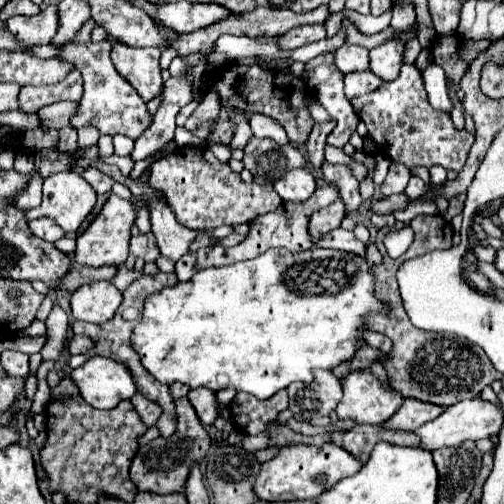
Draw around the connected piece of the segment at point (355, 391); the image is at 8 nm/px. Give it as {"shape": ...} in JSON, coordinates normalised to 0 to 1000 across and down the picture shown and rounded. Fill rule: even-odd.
{"shape":[[[698,736],[690,752],[679,752],[679,772],[683,788],[667,819],[706,843],[762,843],[802,796],[794,780],[766,776],[738,736]]]}

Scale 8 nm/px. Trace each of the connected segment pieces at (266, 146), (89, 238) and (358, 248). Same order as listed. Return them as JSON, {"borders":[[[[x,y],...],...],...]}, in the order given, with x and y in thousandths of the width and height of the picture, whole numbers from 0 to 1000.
{"borders":[[[[500,272],[484,292],[484,331],[504,347],[512,367],[548,363],[571,339],[607,331],[603,308],[579,288],[552,288],[548,280],[524,272]]],[[[218,387],[210,399],[206,415],[194,423],[194,431],[183,438],[183,446],[167,458],[167,466],[155,470],[155,490],[151,490],[151,518],[159,526],[183,526],[183,530],[202,530],[202,526],[246,526],[250,518],[250,494],[258,482],[258,454],[266,450],[270,438],[270,411],[234,391]]],[[[679,450],[659,454],[651,466],[643,466],[631,478],[631,490],[655,490],[655,494],[671,494],[671,498],[690,498],[690,502],[706,502],[706,506],[722,506],[726,502],[726,486],[714,482],[698,458],[687,458]]]]}

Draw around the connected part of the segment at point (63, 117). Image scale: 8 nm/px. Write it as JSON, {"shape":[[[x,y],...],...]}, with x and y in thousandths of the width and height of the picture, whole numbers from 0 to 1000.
{"shape":[[[119,200],[119,204],[107,204],[107,208],[83,212],[75,220],[75,232],[79,232],[79,244],[87,252],[123,256],[123,252],[139,252],[135,236],[139,236],[143,220],[151,220],[151,204],[143,204],[143,200]]]}

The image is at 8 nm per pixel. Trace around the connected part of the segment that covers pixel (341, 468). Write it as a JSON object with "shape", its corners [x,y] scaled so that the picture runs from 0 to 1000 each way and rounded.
{"shape":[[[667,879],[643,883],[571,883],[544,911],[520,919],[512,950],[504,958],[504,974],[524,994],[587,994],[587,990],[627,990],[663,958],[683,946],[694,946],[714,935],[714,911],[698,911],[690,895],[671,887]]]}

